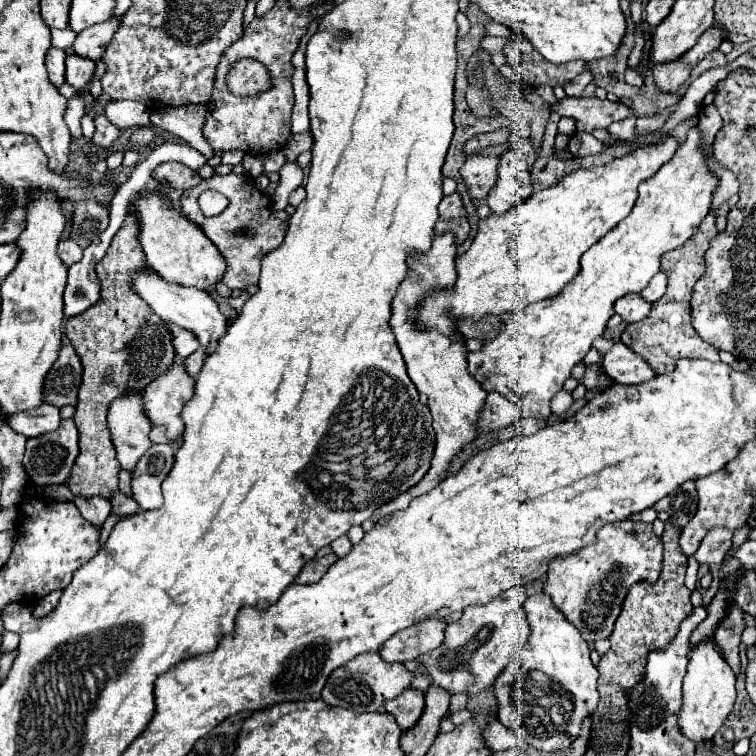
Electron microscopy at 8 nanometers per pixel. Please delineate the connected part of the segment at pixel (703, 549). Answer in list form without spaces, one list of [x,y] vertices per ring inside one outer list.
[[[717,527],[705,535],[701,541],[701,547],[695,553],[695,559],[699,565],[709,565],[709,567],[719,567],[723,565],[723,559],[727,551],[731,549],[731,531],[725,531],[725,527]]]

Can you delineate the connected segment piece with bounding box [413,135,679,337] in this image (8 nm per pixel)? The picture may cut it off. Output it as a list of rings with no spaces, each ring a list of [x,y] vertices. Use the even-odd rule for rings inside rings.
[[[667,135],[665,141],[655,145],[639,145],[631,153],[613,159],[607,165],[591,167],[591,169],[577,169],[565,175],[559,183],[533,193],[513,211],[503,215],[489,215],[487,219],[479,221],[479,231],[469,247],[469,251],[457,257],[457,281],[455,287],[449,291],[433,291],[431,299],[425,299],[425,307],[421,307],[413,319],[425,327],[433,327],[443,335],[453,335],[455,319],[457,317],[471,317],[479,319],[483,315],[499,315],[505,311],[519,313],[529,303],[549,299],[559,295],[567,283],[571,283],[579,271],[581,255],[593,247],[605,233],[609,233],[621,219],[625,219],[637,199],[637,187],[645,179],[653,177],[663,163],[667,163],[679,147],[679,139]]]

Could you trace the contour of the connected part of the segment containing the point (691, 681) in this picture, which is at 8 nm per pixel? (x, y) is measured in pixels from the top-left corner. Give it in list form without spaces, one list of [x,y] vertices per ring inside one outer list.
[[[711,635],[701,639],[689,655],[689,667],[683,679],[683,707],[679,715],[679,727],[685,737],[693,741],[709,741],[721,729],[735,703],[735,683],[737,675],[723,657],[715,637]]]

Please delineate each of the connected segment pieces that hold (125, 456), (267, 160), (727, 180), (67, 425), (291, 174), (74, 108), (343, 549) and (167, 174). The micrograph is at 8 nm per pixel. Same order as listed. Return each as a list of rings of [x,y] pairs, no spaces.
[[[141,393],[115,399],[109,407],[107,421],[117,449],[117,461],[121,463],[121,469],[131,473],[137,467],[137,461],[153,445],[149,441],[151,423],[145,419],[145,411],[141,411]]]
[[[269,151],[267,155],[263,155],[263,167],[265,167],[265,173],[277,173],[281,167],[285,165],[285,155],[283,151]]]
[[[711,159],[711,167],[713,167],[713,171],[717,171],[717,175],[721,175],[721,187],[717,187],[717,195],[713,197],[713,211],[715,211],[723,203],[727,203],[731,195],[737,193],[739,183],[737,183],[737,177],[731,171],[725,171],[715,159]]]
[[[65,419],[57,431],[27,441],[23,467],[35,485],[65,483],[77,453],[75,423],[73,419]]]
[[[287,163],[281,171],[281,181],[275,189],[275,195],[273,195],[273,209],[285,209],[287,207],[287,197],[293,189],[297,189],[303,181],[303,169],[299,169],[297,163]]]
[[[77,93],[77,97],[73,97],[73,99],[67,101],[67,111],[65,111],[65,123],[69,125],[69,131],[71,131],[73,139],[81,139],[83,137],[81,125],[79,125],[79,121],[81,121],[83,115],[85,115],[85,109],[81,107],[81,97]]]
[[[347,535],[337,537],[337,539],[331,543],[331,549],[333,549],[333,553],[335,553],[337,557],[345,557],[345,555],[351,551],[351,543],[349,543]]]
[[[163,163],[163,165],[159,165],[153,179],[169,181],[171,187],[173,187],[173,195],[181,195],[181,193],[189,191],[191,187],[197,187],[203,181],[199,177],[199,173],[189,171],[189,167],[181,165],[181,163]]]

